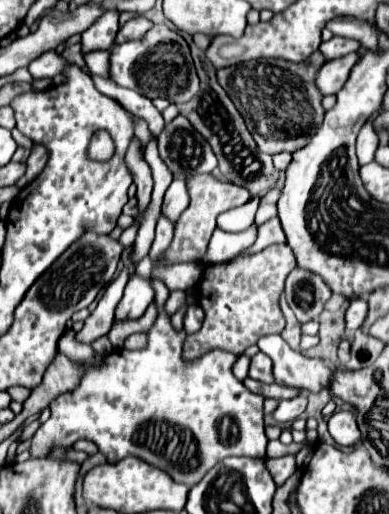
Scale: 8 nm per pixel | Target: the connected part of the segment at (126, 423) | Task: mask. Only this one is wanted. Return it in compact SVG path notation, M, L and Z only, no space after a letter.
M158 279L150 281L156 293L156 305L160 315L154 327L148 331L148 345L140 351L112 351L106 355L102 365L94 365L92 359L96 351L90 345L82 345L74 339L74 331L68 331L58 341L58 351L64 353L74 361L74 365L86 365L86 373L82 381L72 391L62 393L50 403L50 419L40 425L40 429L32 437L30 455L32 457L46 457L56 447L72 447L78 439L90 439L98 445L100 453L106 455L110 463L124 459L126 455L134 455L144 459L150 465L160 467L176 483L184 483L188 487L196 485L216 463L232 455L246 455L246 457L266 457L266 435L264 435L264 419L262 419L262 405L264 397L254 395L238 381L232 373L232 363L236 355L226 351L210 351L204 357L184 363L182 361L182 343L186 333L176 333L170 325L170 317L164 313L164 303L168 299L166 285L160 285Z

